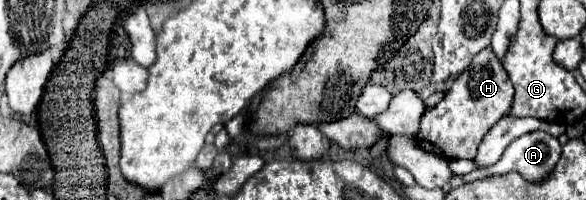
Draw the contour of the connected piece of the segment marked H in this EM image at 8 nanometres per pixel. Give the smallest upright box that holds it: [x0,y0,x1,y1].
[415,49,513,159]

